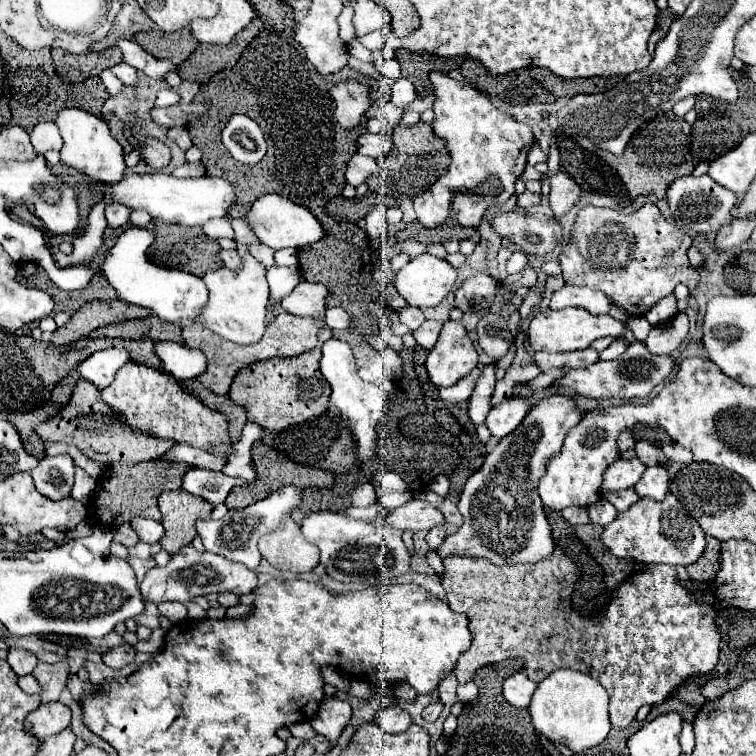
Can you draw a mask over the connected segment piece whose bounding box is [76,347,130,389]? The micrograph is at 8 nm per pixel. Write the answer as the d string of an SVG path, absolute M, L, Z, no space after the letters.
M112 347L112 349L104 349L104 351L96 351L92 353L88 359L84 359L76 371L82 379L94 383L98 389L108 387L108 383L112 383L116 371L130 361L128 351Z

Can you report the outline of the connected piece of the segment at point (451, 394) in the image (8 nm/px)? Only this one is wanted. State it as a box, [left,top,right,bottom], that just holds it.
[440,367,481,403]

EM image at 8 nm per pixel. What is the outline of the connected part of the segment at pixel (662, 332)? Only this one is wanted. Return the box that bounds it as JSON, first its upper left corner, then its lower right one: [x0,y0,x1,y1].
[646,313,688,355]

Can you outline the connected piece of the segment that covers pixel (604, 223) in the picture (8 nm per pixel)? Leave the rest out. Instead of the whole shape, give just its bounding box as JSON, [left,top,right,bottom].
[560,203,698,317]

